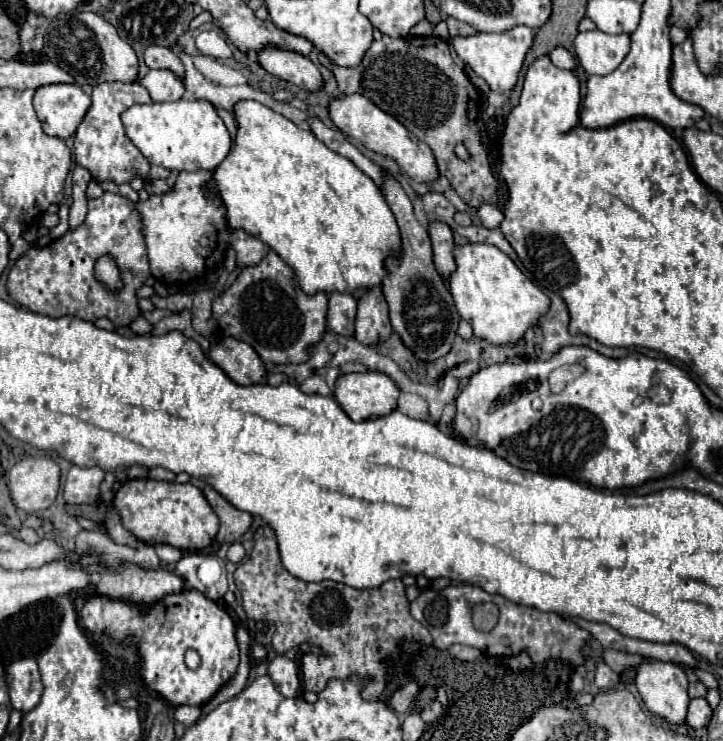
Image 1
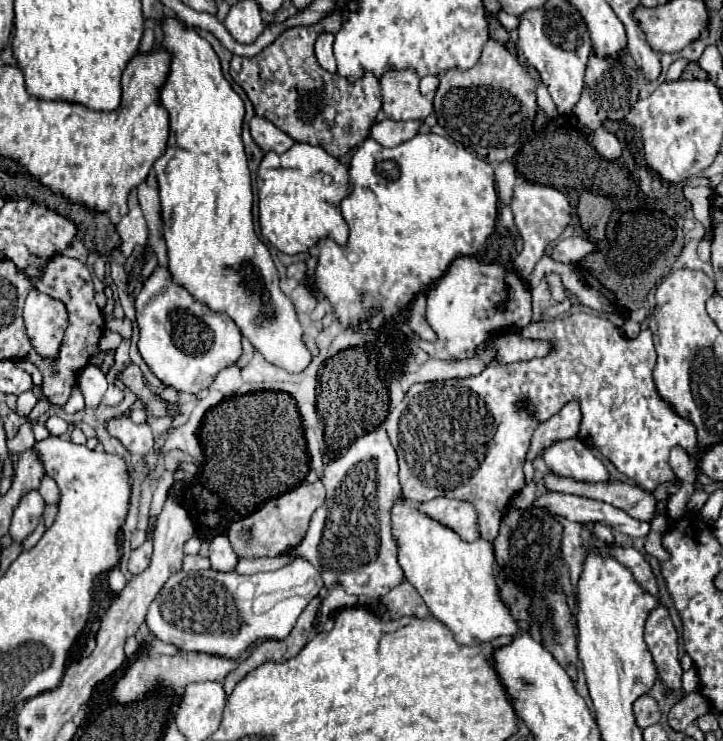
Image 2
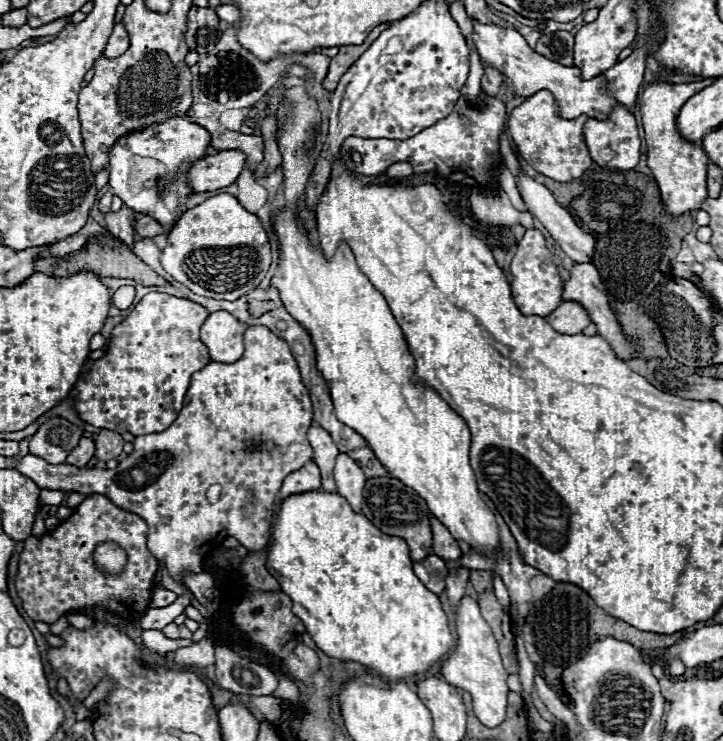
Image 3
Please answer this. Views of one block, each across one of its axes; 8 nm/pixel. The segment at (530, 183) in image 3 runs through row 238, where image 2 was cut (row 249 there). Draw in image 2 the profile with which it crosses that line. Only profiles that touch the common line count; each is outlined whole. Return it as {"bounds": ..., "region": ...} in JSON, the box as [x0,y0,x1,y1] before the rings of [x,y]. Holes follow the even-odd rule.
{"bounds":[552,236,596,266],"region":[[[570,236],[570,238],[564,238],[556,244],[554,252],[552,252],[552,258],[556,262],[564,262],[564,264],[570,264],[570,266],[576,266],[584,256],[588,256],[592,250],[596,248],[596,244],[584,236]]]}

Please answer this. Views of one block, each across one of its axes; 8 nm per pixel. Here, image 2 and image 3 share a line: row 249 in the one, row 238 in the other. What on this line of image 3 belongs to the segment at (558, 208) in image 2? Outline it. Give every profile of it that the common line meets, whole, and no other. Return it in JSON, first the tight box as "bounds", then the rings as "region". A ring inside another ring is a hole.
{"bounds":[508,228,564,318],"region":[[[536,228],[526,230],[522,242],[518,244],[516,256],[510,262],[508,276],[510,276],[510,288],[512,288],[514,302],[516,302],[518,310],[524,316],[542,316],[542,318],[546,318],[550,312],[554,312],[554,308],[558,308],[558,304],[562,304],[564,282],[558,274],[556,258],[548,250],[546,238],[540,230],[536,230]]]}

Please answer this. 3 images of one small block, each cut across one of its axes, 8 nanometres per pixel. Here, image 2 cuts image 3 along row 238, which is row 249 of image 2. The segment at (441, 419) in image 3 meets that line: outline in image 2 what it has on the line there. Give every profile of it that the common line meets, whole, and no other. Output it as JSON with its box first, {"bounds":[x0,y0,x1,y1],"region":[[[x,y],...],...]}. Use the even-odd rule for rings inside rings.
{"bounds":[258,142,350,254],"region":[[[296,142],[288,152],[268,152],[258,168],[260,226],[262,236],[284,254],[300,254],[318,240],[330,238],[338,246],[346,246],[348,224],[340,214],[340,202],[350,196],[348,166],[330,156],[320,146]]]}

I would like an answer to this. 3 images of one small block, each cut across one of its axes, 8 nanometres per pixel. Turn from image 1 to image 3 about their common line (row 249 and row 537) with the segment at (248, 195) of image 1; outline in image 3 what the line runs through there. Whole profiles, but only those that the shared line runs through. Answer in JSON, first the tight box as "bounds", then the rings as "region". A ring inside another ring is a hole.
{"bounds":[266,492,454,682],"region":[[[336,492],[292,494],[274,512],[266,568],[280,582],[282,592],[290,596],[292,612],[304,622],[306,632],[326,656],[360,662],[390,682],[426,672],[454,646],[438,596],[416,578],[412,564],[408,544],[402,538],[380,532]]]}

